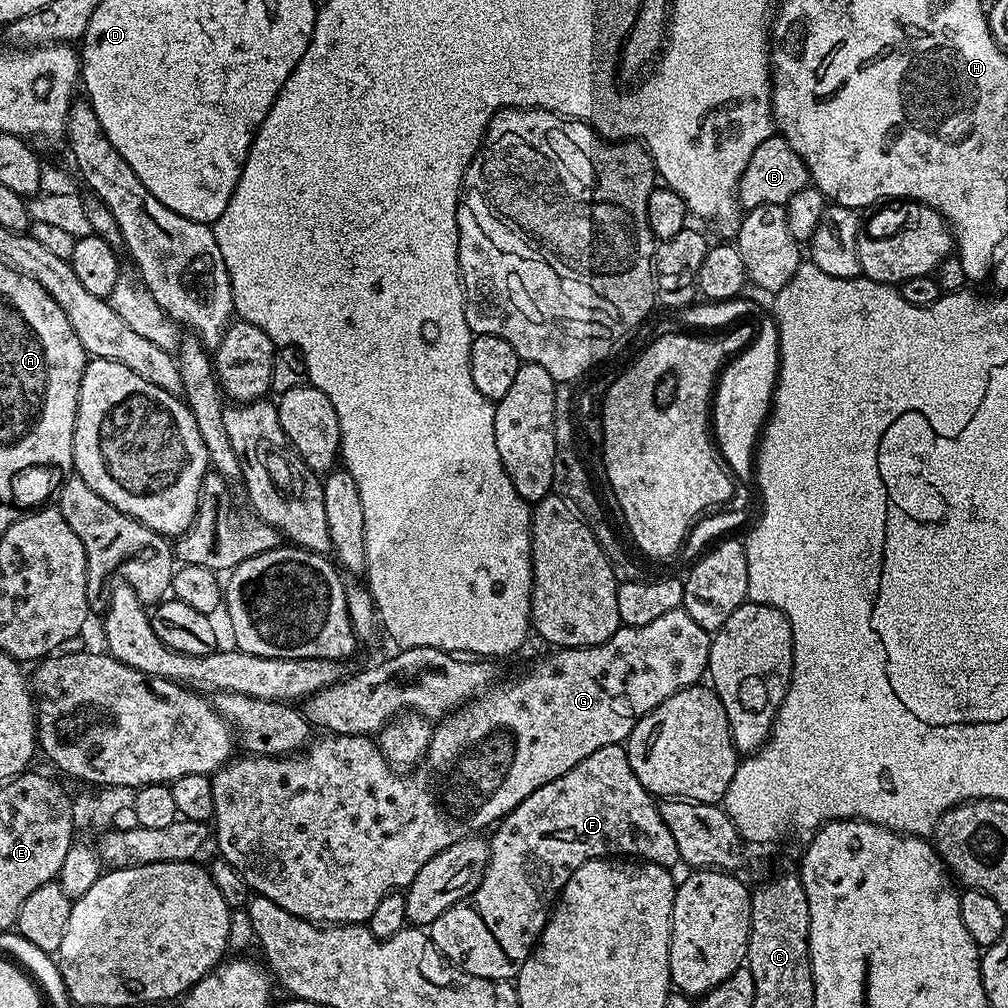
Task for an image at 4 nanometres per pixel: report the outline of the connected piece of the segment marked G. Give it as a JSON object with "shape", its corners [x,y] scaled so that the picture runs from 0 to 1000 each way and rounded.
{"shape":[[[678,602],[665,605],[665,609],[657,609],[657,613],[653,613],[649,617],[645,617],[642,621],[629,621],[628,623],[615,622],[609,630],[601,633],[601,637],[590,639],[584,643],[557,643],[555,645],[545,646],[545,651],[540,651],[528,664],[525,665],[521,671],[516,671],[513,675],[504,675],[501,679],[497,677],[489,678],[488,682],[482,687],[477,687],[475,690],[471,690],[465,694],[463,698],[459,698],[457,702],[452,703],[446,710],[441,710],[430,721],[429,731],[427,732],[425,743],[408,764],[397,765],[386,758],[383,751],[377,746],[377,740],[369,730],[334,730],[332,728],[321,728],[318,734],[311,733],[301,744],[284,750],[256,750],[253,748],[242,748],[242,751],[231,752],[226,755],[222,761],[215,764],[210,770],[210,779],[212,780],[212,837],[218,840],[218,845],[222,848],[222,853],[247,877],[251,882],[249,883],[253,888],[263,889],[268,891],[268,895],[272,895],[276,899],[280,899],[280,903],[284,903],[288,907],[292,907],[301,913],[307,913],[309,917],[315,917],[318,919],[332,919],[335,917],[361,917],[369,908],[371,903],[375,900],[375,895],[379,891],[383,891],[385,885],[393,883],[404,882],[406,877],[411,875],[411,871],[415,867],[415,863],[419,863],[419,859],[423,859],[423,855],[427,855],[427,851],[431,851],[431,847],[435,847],[438,843],[442,843],[446,839],[450,839],[450,835],[460,833],[462,830],[469,827],[479,826],[480,820],[491,818],[493,815],[500,813],[504,807],[509,806],[517,796],[526,788],[530,788],[530,784],[534,784],[538,780],[542,780],[542,776],[550,776],[550,772],[558,772],[558,768],[562,768],[562,764],[565,764],[569,760],[573,760],[573,756],[577,756],[577,752],[585,752],[585,748],[589,748],[589,744],[593,744],[597,740],[605,740],[606,738],[619,738],[623,730],[629,724],[629,720],[641,708],[649,705],[654,698],[661,696],[661,692],[665,692],[669,688],[673,688],[682,683],[691,682],[695,678],[694,674],[699,674],[702,665],[702,654],[704,653],[704,641],[706,640],[706,633],[703,627],[696,625],[696,621],[692,621],[692,617],[688,617],[688,613],[685,613],[685,609],[681,609]]]}

